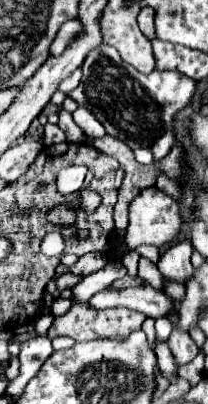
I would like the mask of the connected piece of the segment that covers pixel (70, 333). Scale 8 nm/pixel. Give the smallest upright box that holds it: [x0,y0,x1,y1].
[48,303,144,341]

